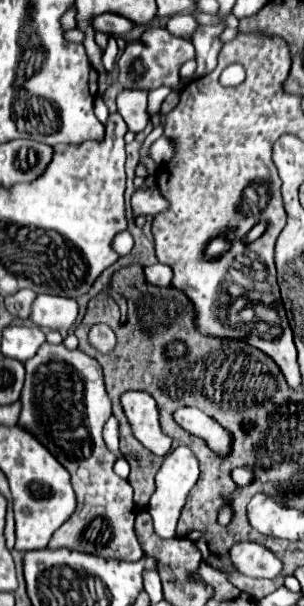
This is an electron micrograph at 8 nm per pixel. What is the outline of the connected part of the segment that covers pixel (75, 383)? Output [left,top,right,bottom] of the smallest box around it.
[18,343,144,563]

